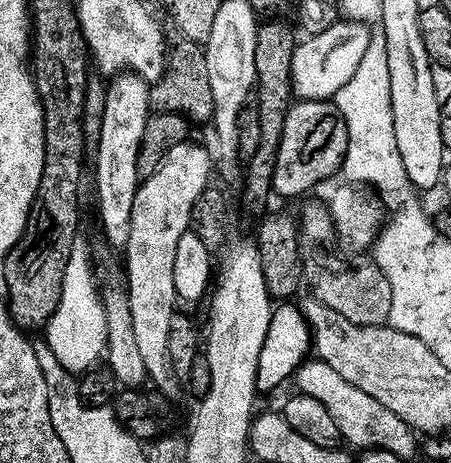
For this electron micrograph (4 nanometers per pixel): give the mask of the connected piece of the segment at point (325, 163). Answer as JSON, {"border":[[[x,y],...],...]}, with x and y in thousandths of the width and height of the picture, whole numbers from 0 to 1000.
{"border":[[[667,214],[650,220],[625,270],[625,296],[612,333],[603,410],[616,423],[647,430],[674,421],[690,404],[727,387],[772,341],[772,289],[767,261],[743,220],[729,216]]]}

